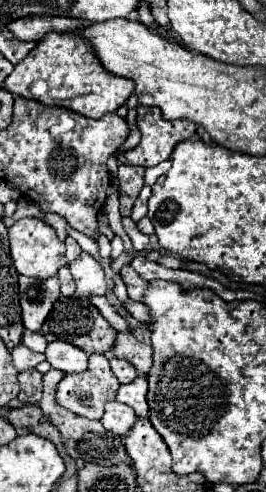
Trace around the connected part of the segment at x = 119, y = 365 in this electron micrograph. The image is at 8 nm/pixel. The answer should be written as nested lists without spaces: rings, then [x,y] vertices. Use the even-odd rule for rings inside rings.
[[[111,358],[111,368],[113,368],[113,372],[121,384],[129,384],[131,380],[137,378],[137,370],[133,368],[133,364],[129,364],[125,360],[113,360]]]

